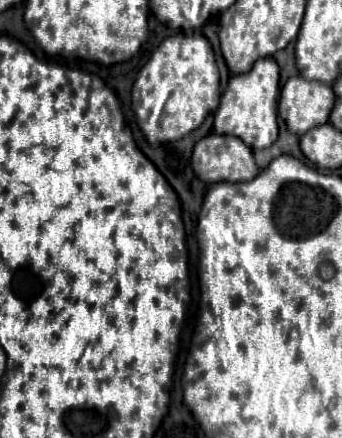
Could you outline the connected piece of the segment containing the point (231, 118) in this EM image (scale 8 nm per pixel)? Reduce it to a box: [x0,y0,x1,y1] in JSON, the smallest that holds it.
[215,58,279,148]

